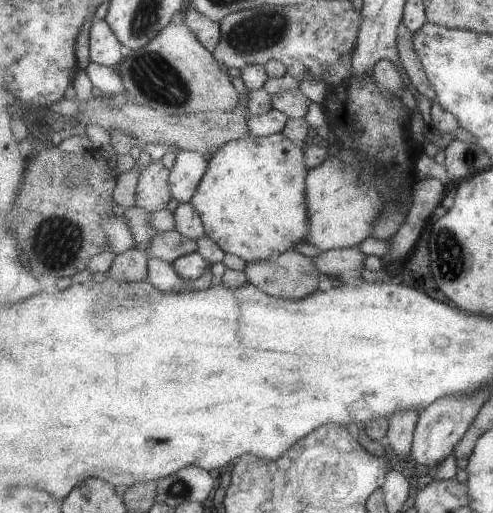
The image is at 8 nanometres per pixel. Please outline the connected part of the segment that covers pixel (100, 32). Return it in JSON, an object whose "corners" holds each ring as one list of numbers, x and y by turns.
{"corners":[[105,18,92,23,88,41,90,59,93,62,117,67,127,54,125,46]]}

